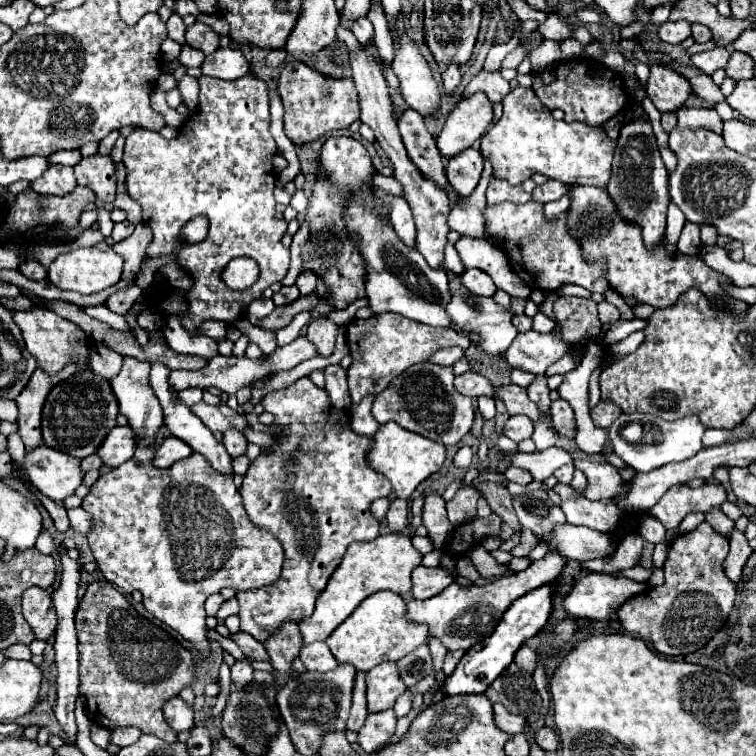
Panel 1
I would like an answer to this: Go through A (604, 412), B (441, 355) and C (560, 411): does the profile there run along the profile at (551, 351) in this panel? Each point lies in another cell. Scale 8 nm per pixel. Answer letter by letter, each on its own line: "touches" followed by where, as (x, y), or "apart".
A: apart
B: apart
C: apart

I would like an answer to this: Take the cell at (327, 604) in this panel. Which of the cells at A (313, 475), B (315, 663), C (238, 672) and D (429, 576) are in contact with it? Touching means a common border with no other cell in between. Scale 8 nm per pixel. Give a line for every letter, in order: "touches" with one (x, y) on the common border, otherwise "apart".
A: touches (333, 572)
B: touches (313, 642)
C: apart
D: touches (411, 575)

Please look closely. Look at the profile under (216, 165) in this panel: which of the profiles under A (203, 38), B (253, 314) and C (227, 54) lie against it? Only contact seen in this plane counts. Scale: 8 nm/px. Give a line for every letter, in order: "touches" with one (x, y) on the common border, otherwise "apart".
A: apart
B: touches (251, 303)
C: touches (226, 80)

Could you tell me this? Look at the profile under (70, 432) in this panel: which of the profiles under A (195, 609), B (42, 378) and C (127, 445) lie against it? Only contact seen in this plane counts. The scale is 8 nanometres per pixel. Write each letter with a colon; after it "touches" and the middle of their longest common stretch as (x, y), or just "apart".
A: touches (115, 395)
B: touches (45, 401)
C: touches (103, 439)

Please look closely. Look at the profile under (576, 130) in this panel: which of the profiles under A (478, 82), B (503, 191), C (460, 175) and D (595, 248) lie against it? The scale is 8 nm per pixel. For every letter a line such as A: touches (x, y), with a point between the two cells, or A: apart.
A: touches (506, 94)
B: touches (506, 180)
C: touches (480, 151)
D: touches (587, 185)

